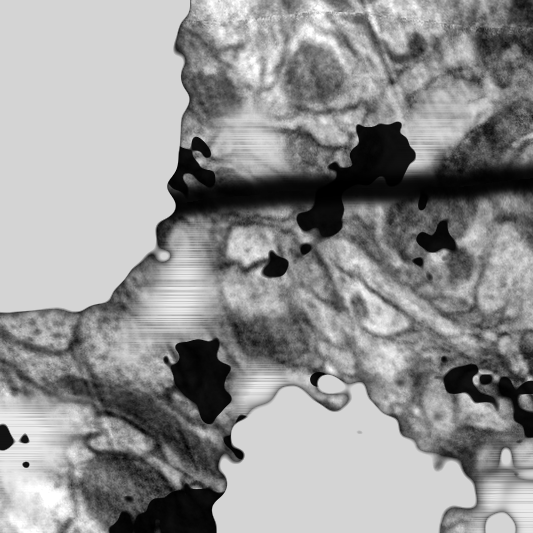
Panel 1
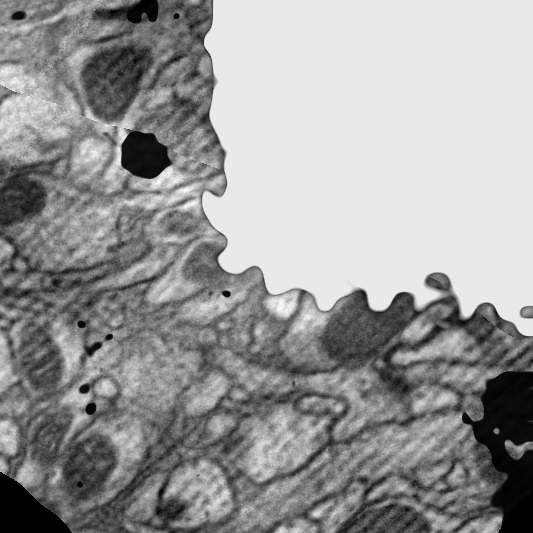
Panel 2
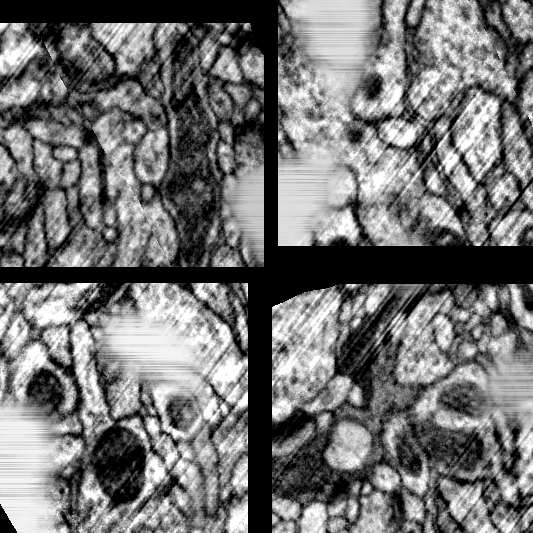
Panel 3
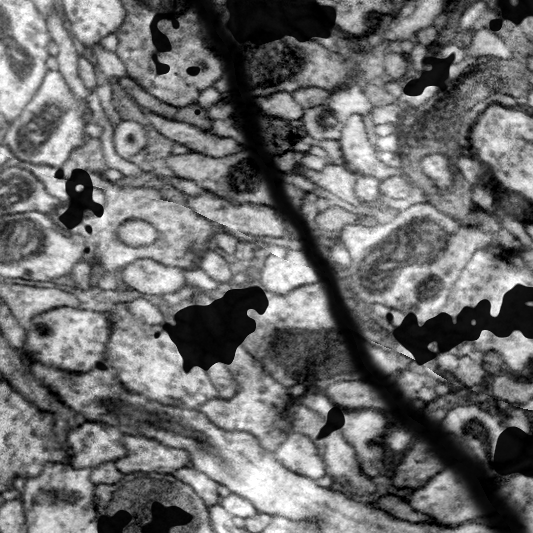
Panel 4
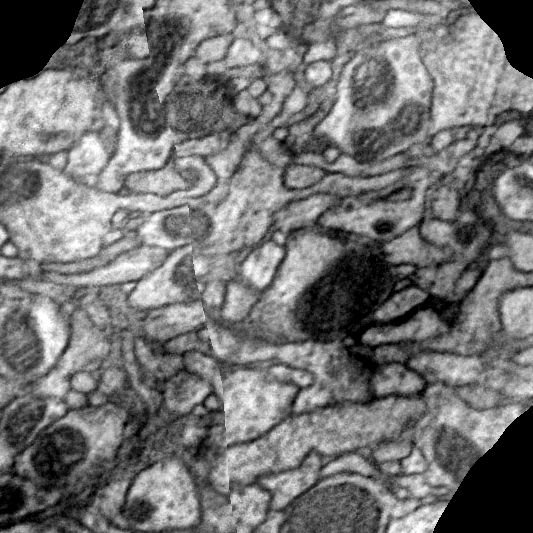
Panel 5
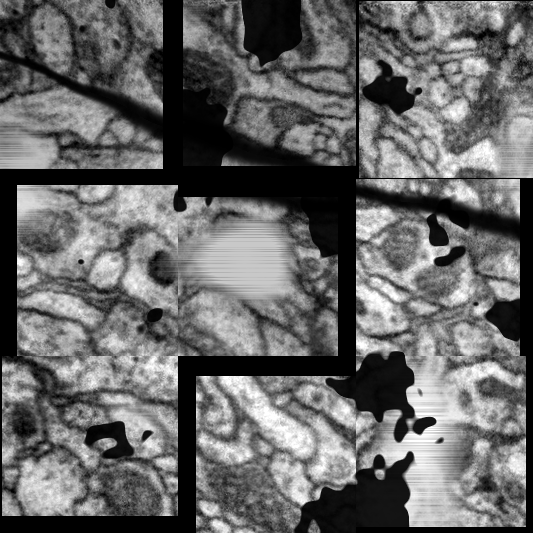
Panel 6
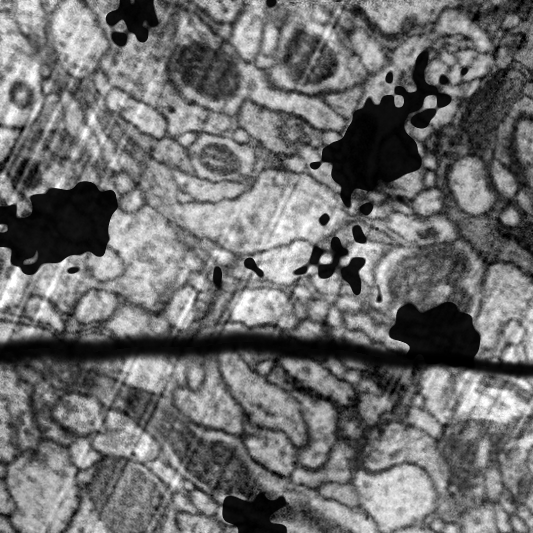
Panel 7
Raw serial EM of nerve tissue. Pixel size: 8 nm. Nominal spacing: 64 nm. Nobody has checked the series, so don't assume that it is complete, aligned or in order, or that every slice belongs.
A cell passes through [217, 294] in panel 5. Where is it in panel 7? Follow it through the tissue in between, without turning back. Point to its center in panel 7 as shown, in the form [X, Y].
[181, 312]

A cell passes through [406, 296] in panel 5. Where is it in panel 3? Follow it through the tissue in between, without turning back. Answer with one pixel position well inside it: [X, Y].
[91, 184]

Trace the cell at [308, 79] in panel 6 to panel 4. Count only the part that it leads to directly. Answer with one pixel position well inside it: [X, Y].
[307, 98]

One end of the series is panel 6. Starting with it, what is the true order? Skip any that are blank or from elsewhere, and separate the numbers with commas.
6, 3, 7, 1, 4, 2, 5

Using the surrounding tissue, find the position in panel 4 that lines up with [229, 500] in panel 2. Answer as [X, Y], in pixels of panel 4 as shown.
[87, 366]

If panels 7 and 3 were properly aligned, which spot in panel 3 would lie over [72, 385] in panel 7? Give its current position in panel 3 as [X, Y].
[503, 41]

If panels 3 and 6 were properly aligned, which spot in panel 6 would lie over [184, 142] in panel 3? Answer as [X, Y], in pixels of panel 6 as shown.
[286, 514]

